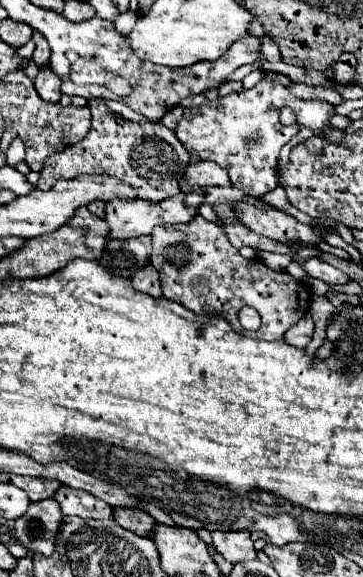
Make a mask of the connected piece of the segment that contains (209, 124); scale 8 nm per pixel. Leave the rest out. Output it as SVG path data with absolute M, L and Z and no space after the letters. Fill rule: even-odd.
M259 82L251 90L231 92L225 98L207 100L197 108L185 108L177 126L177 138L189 154L211 160L227 170L235 188L249 196L263 196L277 186L277 160L281 148L299 132L301 126L321 132L327 142L341 142L343 130L331 126L335 106L323 100L299 100L285 86ZM281 106L289 106L297 114L299 126L283 126L279 122Z

